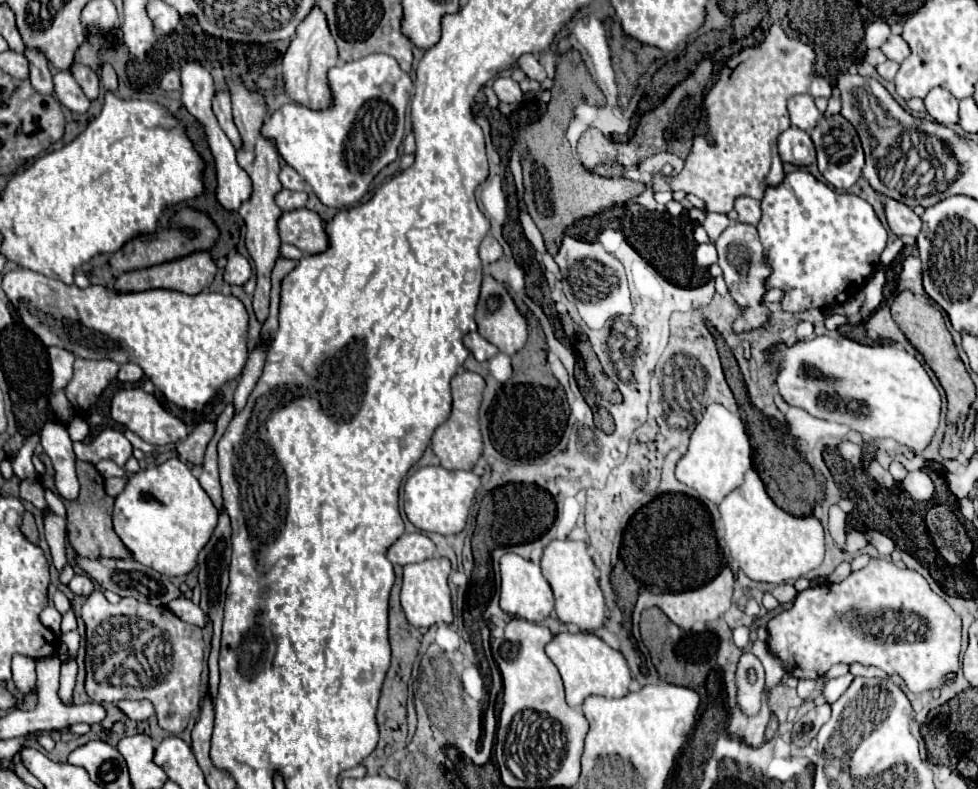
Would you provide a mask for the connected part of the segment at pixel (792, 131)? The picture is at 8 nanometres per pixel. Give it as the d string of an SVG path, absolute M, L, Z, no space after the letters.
M791 125L779 135L779 157L793 165L811 165L815 161L815 147L807 131Z

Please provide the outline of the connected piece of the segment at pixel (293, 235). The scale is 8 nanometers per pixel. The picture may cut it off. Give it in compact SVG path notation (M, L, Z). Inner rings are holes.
M305 207L283 213L277 221L277 229L283 243L291 243L307 255L327 249L327 235L321 217Z

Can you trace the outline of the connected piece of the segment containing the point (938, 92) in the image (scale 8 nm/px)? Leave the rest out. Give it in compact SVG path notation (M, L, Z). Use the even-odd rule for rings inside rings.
M935 87L927 93L927 97L923 99L927 113L943 125L955 125L959 121L959 113L957 113L957 99L947 93L941 87Z

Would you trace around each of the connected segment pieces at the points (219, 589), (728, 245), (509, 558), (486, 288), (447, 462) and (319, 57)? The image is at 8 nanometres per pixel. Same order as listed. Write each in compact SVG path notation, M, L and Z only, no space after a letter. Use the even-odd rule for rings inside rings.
M227 513L219 515L219 523L209 539L209 543L199 553L199 585L201 585L201 609L211 617L213 621L213 639L211 639L211 655L209 655L209 693L211 699L215 699L217 683L219 683L219 671L217 671L217 659L219 659L219 645L221 645L221 621L223 621L223 605L225 605L225 589L229 583L229 559L231 559L231 525Z
M733 221L721 233L721 237L715 241L715 247L717 247L717 253L719 253L719 267L723 269L723 277L725 277L725 283L729 287L729 293L743 307L743 317L735 321L733 329L735 331L745 331L745 329L763 325L765 319L767 319L767 309L761 307L761 297L765 293L763 281L767 279L767 273L771 273L771 269L767 269L765 253L763 253L757 229L749 223Z
M505 553L501 557L501 609L513 617L527 621L543 621L553 611L553 591L543 577L539 565L527 561L515 553Z
M491 275L483 277L483 285L481 285L481 297L477 303L477 313L475 313L475 323L479 327L479 333L491 341L493 345L499 347L501 353L513 355L517 353L525 341L527 341L527 323L523 319L523 315L517 311L511 295L507 293L505 285L495 281Z
M459 371L451 379L453 411L451 411L449 419L435 429L433 439L431 439L431 449L439 457L439 461L445 469L465 469L465 471L469 471L469 469L473 469L473 465L481 457L483 441L481 441L481 433L479 433L477 411L479 411L479 401L481 401L483 387L485 387L483 377L477 375L477 373L471 373L471 371Z
M315 5L309 15L299 23L295 37L291 39L287 53L283 57L283 85L295 103L301 103L309 109L323 109L329 105L331 95L327 89L327 71L337 65L337 45L335 39L331 37L327 17Z

